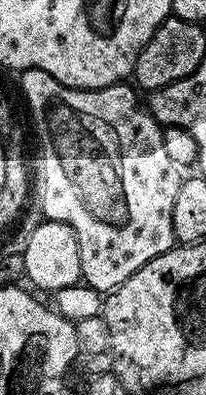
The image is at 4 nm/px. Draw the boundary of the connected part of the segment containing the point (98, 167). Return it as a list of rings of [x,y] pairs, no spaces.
[[[36,68],[26,69],[20,76],[19,84],[39,135],[39,157],[33,160],[34,199],[39,199],[46,219],[65,222],[77,234],[82,283],[101,294],[111,292],[133,278],[141,266],[176,247],[173,202],[177,202],[177,190],[184,181],[179,176],[181,168],[165,150],[164,129],[135,97],[136,89],[130,83],[111,84],[108,88],[68,88]]]

